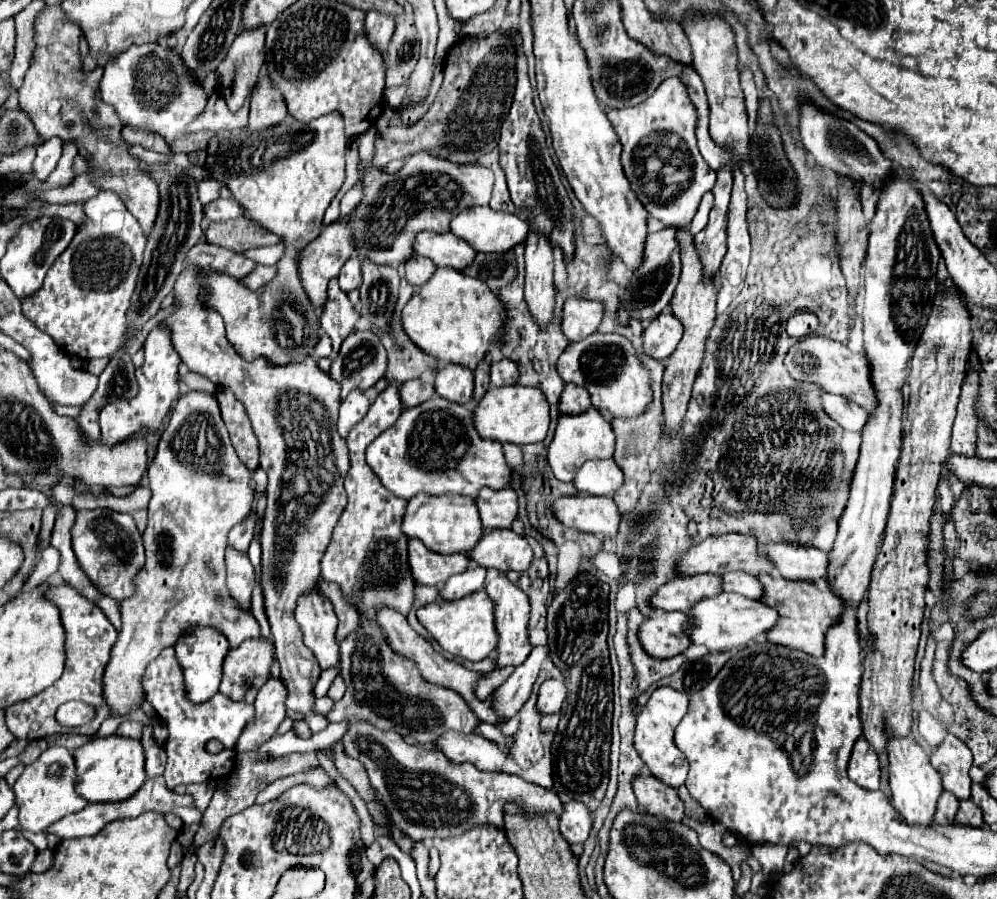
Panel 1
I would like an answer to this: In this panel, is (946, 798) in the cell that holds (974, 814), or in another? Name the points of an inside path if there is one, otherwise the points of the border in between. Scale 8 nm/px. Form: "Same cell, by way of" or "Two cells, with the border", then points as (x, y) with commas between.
Two cells, with the border (956, 824), (955, 818), (956, 813), (958, 813), (960, 800)

